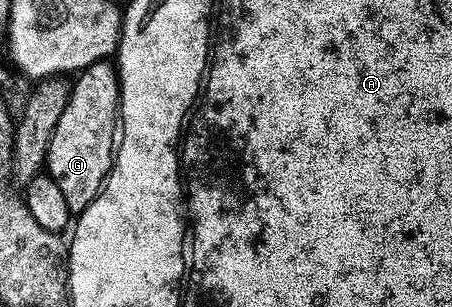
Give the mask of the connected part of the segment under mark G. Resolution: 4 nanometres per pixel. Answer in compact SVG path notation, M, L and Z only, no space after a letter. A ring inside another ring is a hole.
M100 59L73 77L70 86L68 106L64 106L64 114L60 114L60 122L56 122L56 130L52 134L52 142L46 151L45 171L60 186L64 194L64 202L68 202L71 213L83 212L98 197L114 164L116 151L116 129L120 124L120 85L118 74L113 63Z

